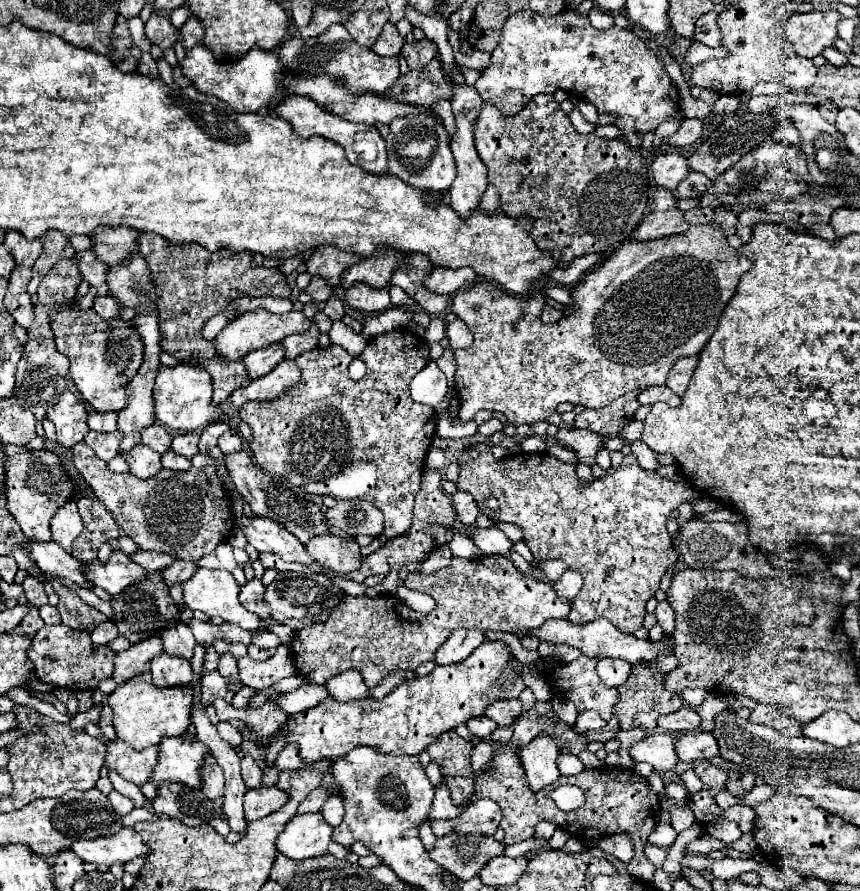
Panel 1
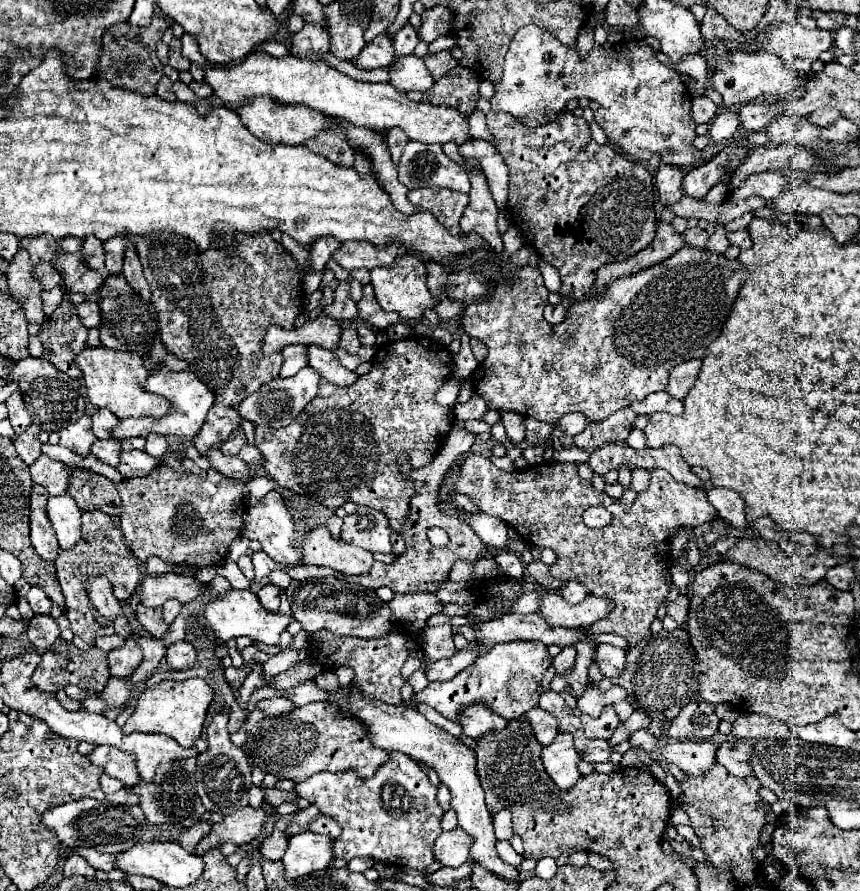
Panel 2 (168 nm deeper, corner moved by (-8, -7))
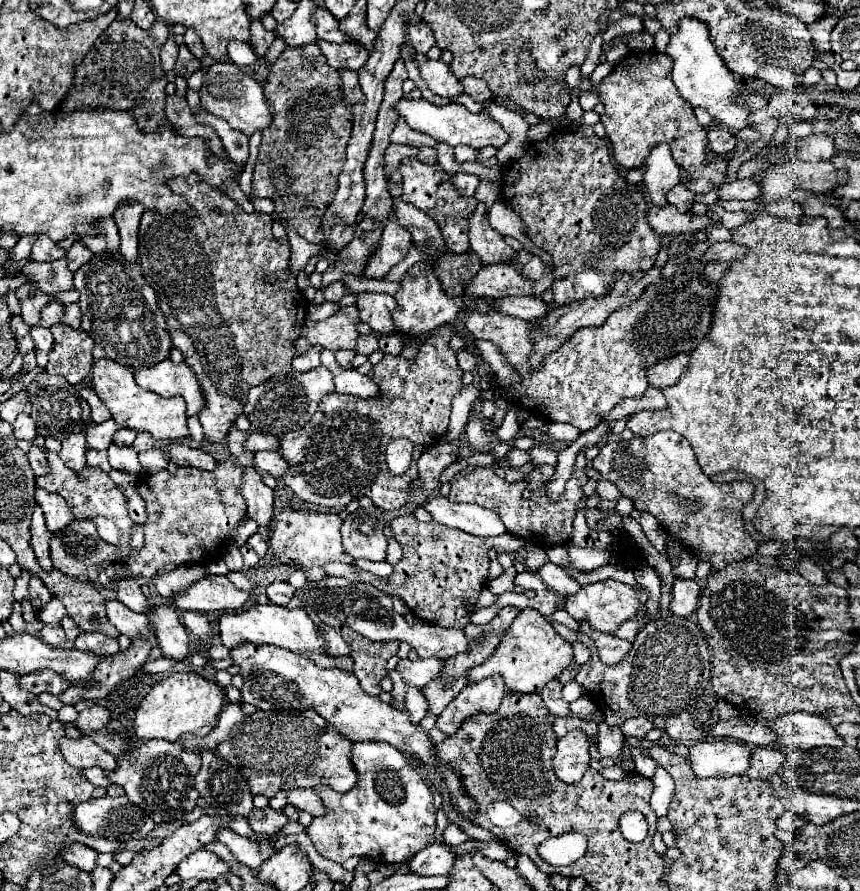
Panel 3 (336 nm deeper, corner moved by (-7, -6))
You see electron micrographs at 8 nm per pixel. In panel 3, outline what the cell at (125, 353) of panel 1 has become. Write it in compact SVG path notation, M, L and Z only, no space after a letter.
M109 358L95 360L93 364L93 380L91 386L99 394L99 398L109 408L113 420L121 428L131 428L137 432L149 432L155 440L175 440L175 438L187 438L187 412L185 412L185 400L181 396L163 398L155 392L147 392L135 384L133 372L127 366L121 366Z

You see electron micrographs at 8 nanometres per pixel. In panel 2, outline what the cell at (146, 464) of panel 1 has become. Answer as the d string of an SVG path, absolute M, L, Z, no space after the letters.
M128 451L120 455L118 471L124 479L130 477L146 477L160 465L160 459L148 455L146 451Z

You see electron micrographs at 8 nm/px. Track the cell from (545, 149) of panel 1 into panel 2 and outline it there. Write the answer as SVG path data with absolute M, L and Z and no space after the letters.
M490 111L486 115L486 125L492 135L492 145L510 169L508 211L512 225L520 229L526 245L534 247L546 263L558 269L562 279L560 295L576 301L584 299L592 291L600 265L626 259L652 241L656 231L656 215L650 171L644 165L630 161L612 145L598 145L590 135L584 117L576 117L570 111L560 111L554 121L532 129L520 123L514 115Z

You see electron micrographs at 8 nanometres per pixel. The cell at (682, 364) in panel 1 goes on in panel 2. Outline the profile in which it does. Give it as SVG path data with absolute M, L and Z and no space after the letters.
M690 359L690 361L684 361L684 363L676 365L670 371L670 379L668 379L666 391L672 397L676 397L676 399L684 399L690 393L690 389L694 387L696 377L700 373L700 367L702 367L700 359Z

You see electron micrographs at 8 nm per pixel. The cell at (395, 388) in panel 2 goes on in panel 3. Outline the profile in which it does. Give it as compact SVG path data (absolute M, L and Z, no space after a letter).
M443 326L447 332L435 332L419 350L419 356L415 360L405 360L403 356L391 356L385 354L383 360L377 364L377 368L371 370L371 378L383 388L383 398L363 400L355 396L345 394L329 394L319 404L319 410L313 414L311 422L295 432L289 432L281 438L281 454L289 462L289 470L283 476L285 484L305 502L313 502L319 506L327 506L333 510L345 508L353 498L367 496L373 500L377 508L383 510L397 510L407 502L407 488L418 476L413 458L412 464L405 474L395 476L387 464L385 464L385 448L395 438L407 438L415 446L415 456L419 456L427 446L435 442L435 432L441 440L441 436L447 432L449 426L449 412L451 412L451 400L461 390L461 378L463 370L457 364L457 352L449 346L449 338L455 334L453 326Z

